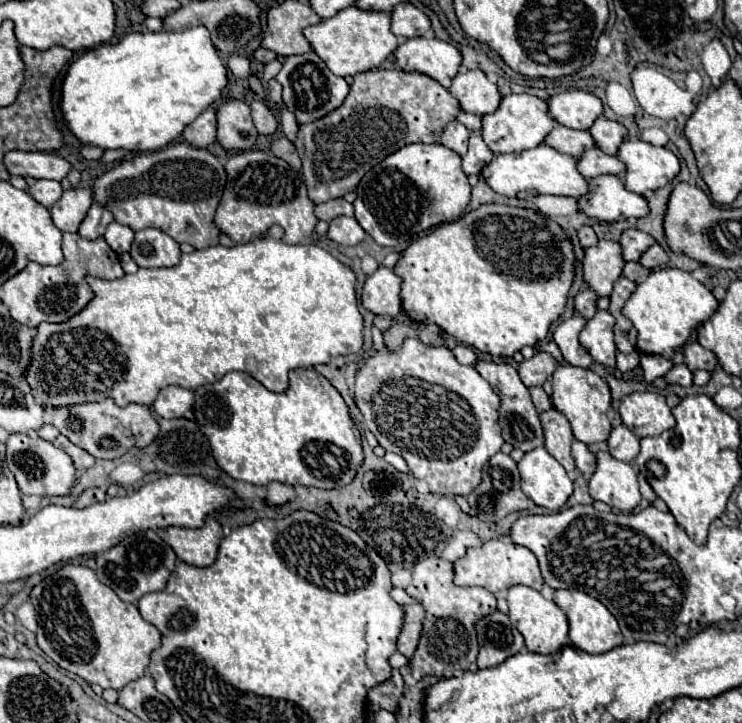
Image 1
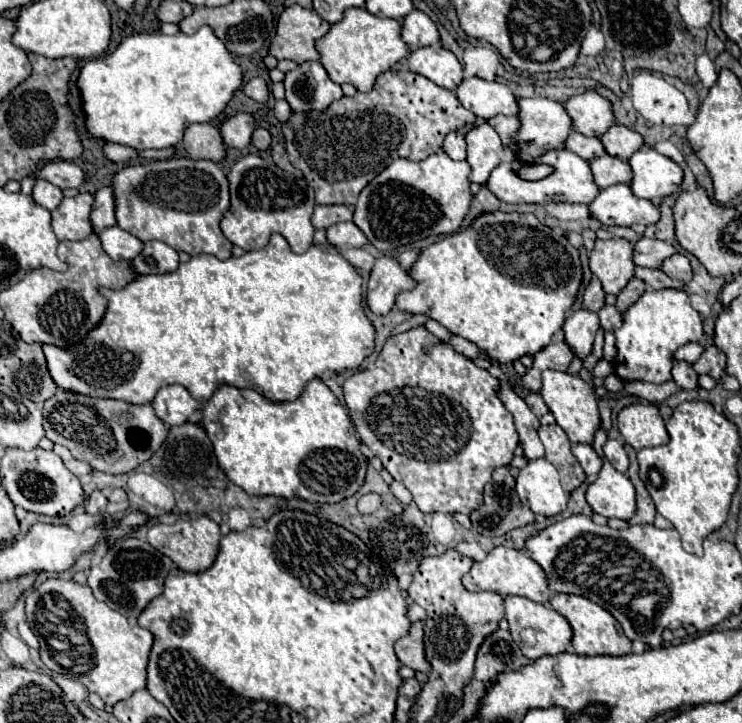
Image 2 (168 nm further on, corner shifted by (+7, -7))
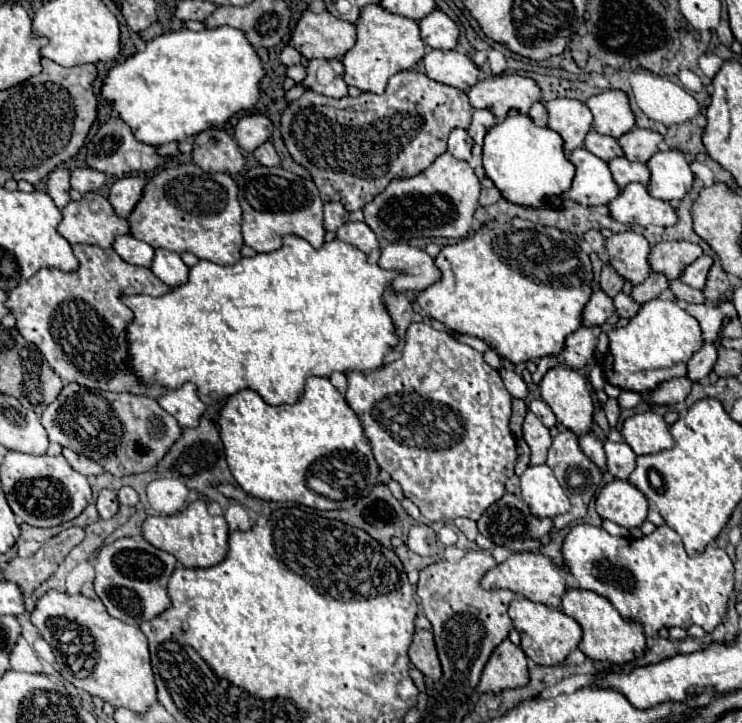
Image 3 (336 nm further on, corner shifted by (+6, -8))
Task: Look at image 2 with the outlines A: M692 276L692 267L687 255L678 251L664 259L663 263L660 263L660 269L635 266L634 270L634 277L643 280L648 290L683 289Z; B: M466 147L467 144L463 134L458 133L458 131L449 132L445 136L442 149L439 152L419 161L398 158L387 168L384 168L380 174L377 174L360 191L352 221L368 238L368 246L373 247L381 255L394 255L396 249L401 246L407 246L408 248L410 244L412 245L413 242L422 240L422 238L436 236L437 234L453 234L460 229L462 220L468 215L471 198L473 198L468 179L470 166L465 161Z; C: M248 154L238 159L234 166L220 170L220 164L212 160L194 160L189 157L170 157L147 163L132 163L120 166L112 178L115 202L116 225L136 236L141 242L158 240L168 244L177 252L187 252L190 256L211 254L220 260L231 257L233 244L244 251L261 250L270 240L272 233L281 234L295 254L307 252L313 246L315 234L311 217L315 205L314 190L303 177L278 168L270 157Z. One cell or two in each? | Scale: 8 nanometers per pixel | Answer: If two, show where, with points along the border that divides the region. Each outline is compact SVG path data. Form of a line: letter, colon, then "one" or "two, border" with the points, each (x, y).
A: two, border (659, 269), (670, 277), (680, 279), (684, 283)
B: two, border (442, 149), (453, 159), (464, 160)
C: two, border (226, 170), (229, 205), (220, 217), (219, 227), (223, 235), (232, 244)

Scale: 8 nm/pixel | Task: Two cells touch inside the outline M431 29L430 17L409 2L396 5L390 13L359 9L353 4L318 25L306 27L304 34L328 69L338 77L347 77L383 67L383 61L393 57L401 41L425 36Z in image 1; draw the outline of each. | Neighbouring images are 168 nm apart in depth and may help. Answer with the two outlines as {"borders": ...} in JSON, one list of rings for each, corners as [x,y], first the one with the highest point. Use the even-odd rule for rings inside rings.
{"borders":[[[[409,2],[396,5],[390,15],[391,32],[400,41],[425,36],[432,29],[430,17]]],[[[354,4],[346,7],[333,17],[322,19],[318,25],[310,25],[304,34],[311,48],[338,77],[358,75],[383,67],[385,59],[393,57],[400,40],[391,32],[390,13],[359,9]]]]}

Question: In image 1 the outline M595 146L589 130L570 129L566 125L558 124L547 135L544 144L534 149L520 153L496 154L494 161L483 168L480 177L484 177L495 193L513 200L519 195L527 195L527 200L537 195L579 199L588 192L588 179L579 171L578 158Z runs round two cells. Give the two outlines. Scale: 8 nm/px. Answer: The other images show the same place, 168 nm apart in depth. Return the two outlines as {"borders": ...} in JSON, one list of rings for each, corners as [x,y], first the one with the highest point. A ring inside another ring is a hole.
{"borders":[[[[561,124],[551,130],[544,140],[544,144],[550,145],[560,153],[566,153],[566,155],[576,158],[580,158],[589,149],[596,146],[589,130],[570,129],[570,127]]],[[[546,144],[520,151],[520,153],[496,154],[494,161],[483,168],[480,177],[484,177],[495,193],[513,200],[516,200],[515,197],[519,195],[527,195],[527,200],[537,195],[579,199],[588,192],[588,179],[579,171],[578,158],[560,153]]]]}

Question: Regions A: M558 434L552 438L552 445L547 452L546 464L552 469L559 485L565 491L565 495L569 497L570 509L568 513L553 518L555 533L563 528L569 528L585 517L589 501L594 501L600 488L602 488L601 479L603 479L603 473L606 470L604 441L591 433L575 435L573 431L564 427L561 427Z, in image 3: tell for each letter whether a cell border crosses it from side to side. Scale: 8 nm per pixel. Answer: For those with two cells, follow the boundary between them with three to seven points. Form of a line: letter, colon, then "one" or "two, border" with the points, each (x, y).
A: two, border (578, 436), (577, 443), (580, 450), (604, 471)

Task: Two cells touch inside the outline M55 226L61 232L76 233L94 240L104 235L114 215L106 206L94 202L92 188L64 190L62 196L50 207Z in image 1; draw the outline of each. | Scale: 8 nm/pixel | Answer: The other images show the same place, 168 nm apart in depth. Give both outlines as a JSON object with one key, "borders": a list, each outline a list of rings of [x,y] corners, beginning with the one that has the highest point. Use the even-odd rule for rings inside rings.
{"borders":[[[[78,188],[64,190],[62,196],[50,207],[50,213],[55,226],[61,232],[78,232],[81,222],[85,220],[87,212],[94,203],[92,188]]],[[[94,202],[91,205],[85,220],[81,222],[78,234],[83,238],[94,240],[104,235],[107,226],[114,221],[114,215],[106,206]]]]}

